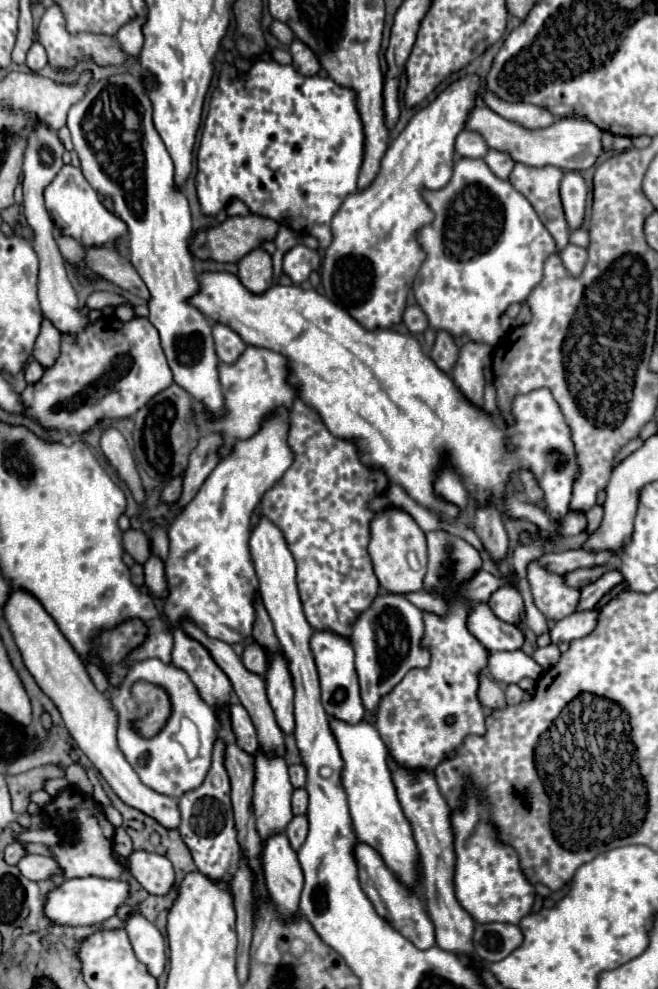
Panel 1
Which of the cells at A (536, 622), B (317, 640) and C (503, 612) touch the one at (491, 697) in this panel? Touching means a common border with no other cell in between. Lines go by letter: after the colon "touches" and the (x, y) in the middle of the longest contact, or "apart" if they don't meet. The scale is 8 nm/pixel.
A: apart
B: apart
C: apart

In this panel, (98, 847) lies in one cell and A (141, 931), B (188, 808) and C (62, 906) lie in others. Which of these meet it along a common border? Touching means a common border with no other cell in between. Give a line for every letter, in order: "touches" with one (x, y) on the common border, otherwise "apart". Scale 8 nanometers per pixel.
A: apart
B: apart
C: touches (91, 876)

